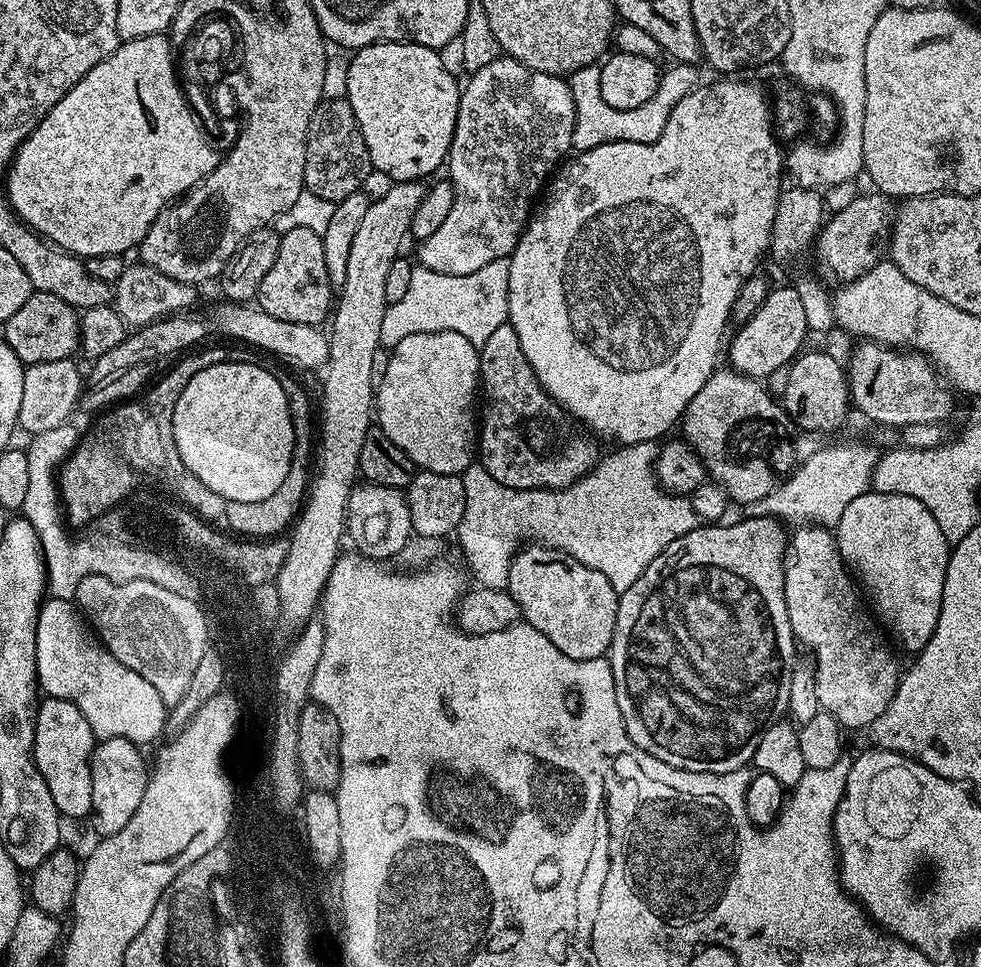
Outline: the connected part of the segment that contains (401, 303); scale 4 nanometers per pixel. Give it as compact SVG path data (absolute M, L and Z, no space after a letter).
M495 260L474 274L438 274L429 268L413 267L410 287L398 302L389 304L382 318L381 345L385 349L395 348L402 338L410 334L427 332L453 332L462 334L474 345L481 345L498 330L498 326L508 323L508 283L510 266L507 260Z

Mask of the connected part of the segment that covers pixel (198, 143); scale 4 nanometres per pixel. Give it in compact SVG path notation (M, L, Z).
M164 34L147 36L137 40L123 41L109 57L98 62L92 70L86 73L45 116L36 121L32 133L20 143L20 148L16 151L16 156L7 170L6 193L9 206L21 222L61 251L81 258L102 254L124 256L131 248L133 251L146 238L150 226L156 221L160 211L183 196L185 192L189 192L191 188L195 188L200 181L205 180L216 169L221 159L221 153L205 132L204 125L200 123L185 89L178 83L178 68L174 63L174 49L169 37Z

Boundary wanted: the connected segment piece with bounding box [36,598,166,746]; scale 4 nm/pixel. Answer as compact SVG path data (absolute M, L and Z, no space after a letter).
M48 598L40 607L36 627L36 678L39 687L43 691L45 688L49 697L74 702L74 706L86 714L86 722L90 722L90 730L97 741L126 738L135 744L147 746L151 740L159 738L160 731L165 731L166 705L158 690L154 690L154 686L150 686L142 674L130 670L130 666L122 666L122 662L108 652L72 600Z

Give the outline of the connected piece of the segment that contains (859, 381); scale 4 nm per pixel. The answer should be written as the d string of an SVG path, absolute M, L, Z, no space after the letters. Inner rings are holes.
M860 342L853 347L846 371L848 395L855 411L857 408L876 424L889 424L897 430L903 430L912 423L940 424L952 410L953 393L942 383L928 357L919 352Z

